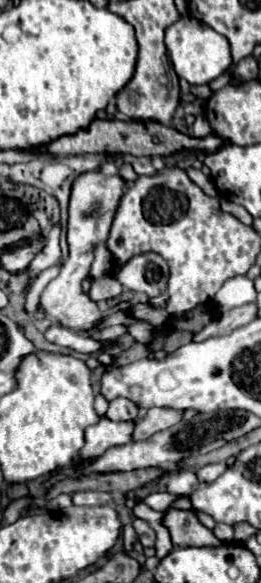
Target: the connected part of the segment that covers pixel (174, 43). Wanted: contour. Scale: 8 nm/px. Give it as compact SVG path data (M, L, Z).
M183 16L181 20L177 20L177 24L167 28L165 44L169 48L171 62L173 62L177 76L187 80L191 86L209 84L223 72L227 72L233 64L229 40L225 36L221 36L219 32L215 32L213 28L209 28L207 24L203 24L195 18L189 18L189 16Z

